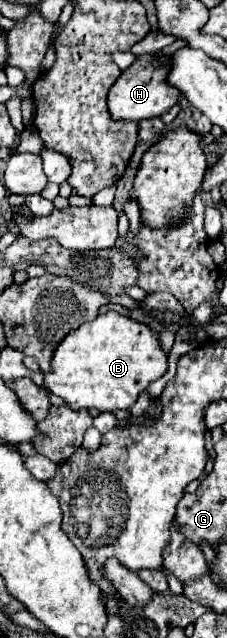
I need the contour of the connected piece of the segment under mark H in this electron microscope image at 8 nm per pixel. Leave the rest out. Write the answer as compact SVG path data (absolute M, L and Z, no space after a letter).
M140 54L128 70L120 74L108 94L108 108L114 120L144 120L168 112L180 96L180 90L168 84L168 60L162 54Z

